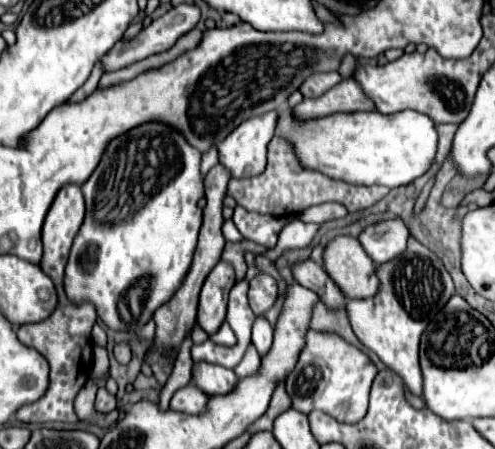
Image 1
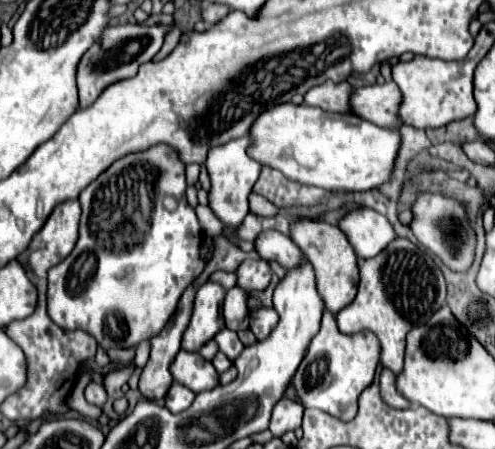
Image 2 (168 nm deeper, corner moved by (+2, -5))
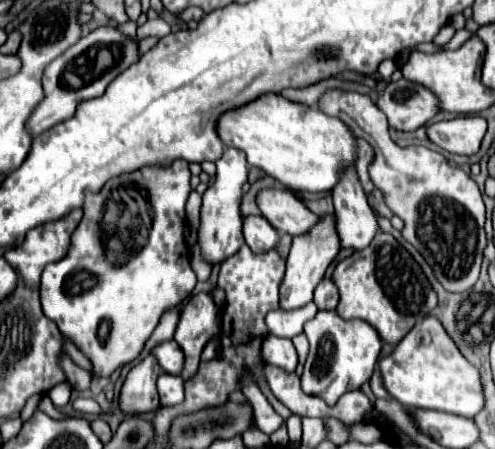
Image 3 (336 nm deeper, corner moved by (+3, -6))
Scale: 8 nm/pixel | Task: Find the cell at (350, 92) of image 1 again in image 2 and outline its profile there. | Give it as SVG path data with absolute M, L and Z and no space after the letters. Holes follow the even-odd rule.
M395 82L373 84L353 92L351 108L359 118L383 128L395 128L403 124L399 122L399 98L401 94Z

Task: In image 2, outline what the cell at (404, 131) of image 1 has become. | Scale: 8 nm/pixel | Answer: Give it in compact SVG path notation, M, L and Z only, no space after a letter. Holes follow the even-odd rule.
M283 102L283 106L273 106L271 110L259 114L259 118L253 122L249 130L249 138L251 138L249 154L259 164L271 166L299 184L317 186L329 192L341 192L341 190L363 192L363 190L379 188L389 180L399 150L399 134L393 128L379 128L355 114L325 112L305 104L295 106L291 102Z

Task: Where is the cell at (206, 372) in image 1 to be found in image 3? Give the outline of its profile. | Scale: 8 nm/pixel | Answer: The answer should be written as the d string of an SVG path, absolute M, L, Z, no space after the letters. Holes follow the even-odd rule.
M174 339L160 343L154 351L154 355L158 355L158 363L162 363L162 371L170 373L170 375L180 375L184 369L184 353L178 347L178 343Z

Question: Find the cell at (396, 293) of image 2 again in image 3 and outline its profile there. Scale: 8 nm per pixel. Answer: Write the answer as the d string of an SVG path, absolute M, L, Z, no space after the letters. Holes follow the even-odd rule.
M378 233L366 251L356 251L342 259L334 269L334 281L340 289L340 303L336 307L338 315L346 321L362 319L370 323L388 345L396 345L438 305L436 291L420 265L388 233Z

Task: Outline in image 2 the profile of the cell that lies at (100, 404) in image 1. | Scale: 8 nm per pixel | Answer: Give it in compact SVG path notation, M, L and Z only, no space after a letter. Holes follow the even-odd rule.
M89 382L87 388L85 388L85 398L87 398L87 402L91 402L95 406L103 406L103 402L107 398L105 388L101 384L97 384L97 382Z

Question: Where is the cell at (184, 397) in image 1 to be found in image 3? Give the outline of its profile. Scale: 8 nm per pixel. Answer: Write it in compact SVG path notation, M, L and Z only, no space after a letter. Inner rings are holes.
M162 375L158 379L158 393L162 407L176 407L184 401L184 381L178 375Z

